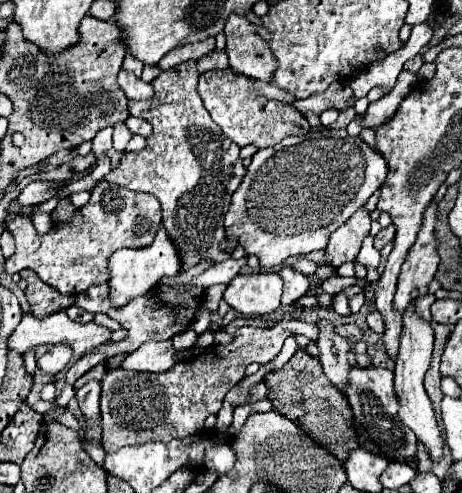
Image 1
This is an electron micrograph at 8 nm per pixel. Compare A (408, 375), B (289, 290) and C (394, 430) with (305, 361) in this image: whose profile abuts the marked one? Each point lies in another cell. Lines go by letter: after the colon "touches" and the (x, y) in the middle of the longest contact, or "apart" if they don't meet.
A: apart
B: apart
C: touches (350, 407)

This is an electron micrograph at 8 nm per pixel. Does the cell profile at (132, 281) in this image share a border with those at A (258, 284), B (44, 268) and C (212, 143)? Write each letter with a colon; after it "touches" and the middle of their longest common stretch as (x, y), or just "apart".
A: apart
B: touches (130, 248)
C: touches (174, 244)

